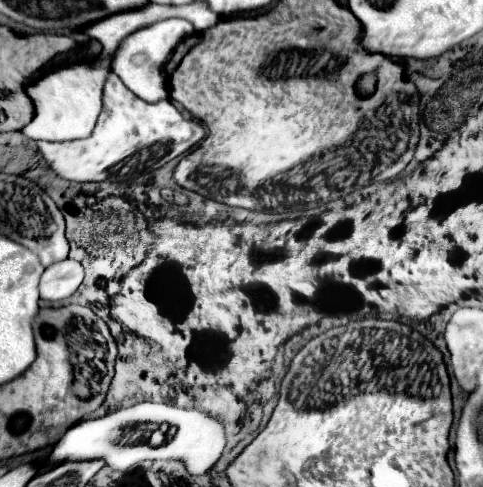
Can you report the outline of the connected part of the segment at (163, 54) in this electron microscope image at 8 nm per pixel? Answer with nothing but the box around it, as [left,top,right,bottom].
[112,18,194,104]

